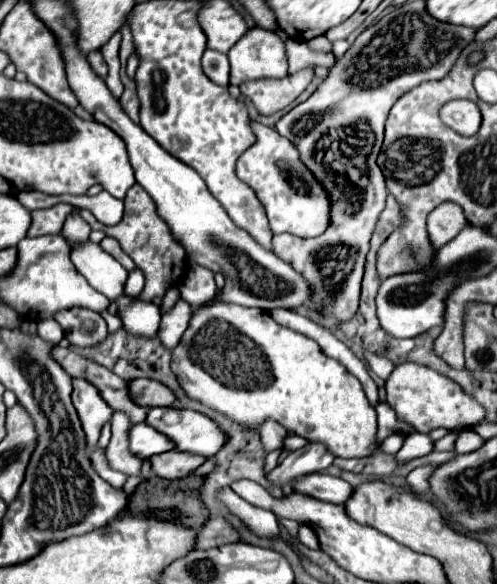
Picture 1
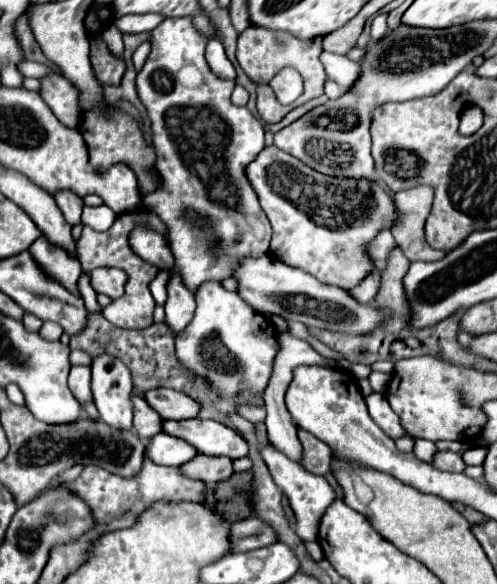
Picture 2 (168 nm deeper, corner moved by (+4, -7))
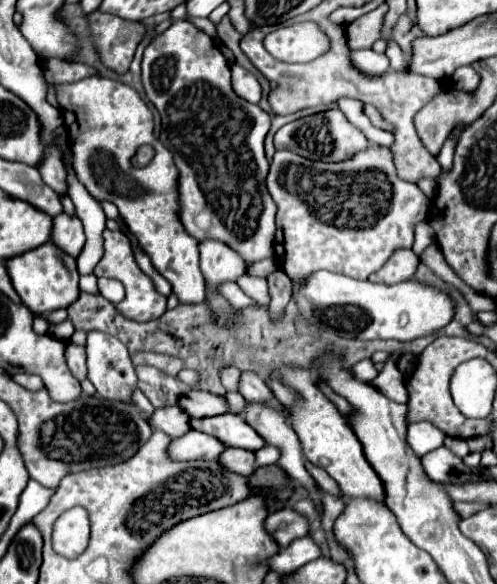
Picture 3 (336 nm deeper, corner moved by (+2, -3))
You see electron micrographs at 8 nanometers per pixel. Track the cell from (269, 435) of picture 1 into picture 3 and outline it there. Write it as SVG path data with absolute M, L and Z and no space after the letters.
M228 367L222 371L222 385L226 387L228 393L238 393L238 383L240 383L240 371L236 367Z

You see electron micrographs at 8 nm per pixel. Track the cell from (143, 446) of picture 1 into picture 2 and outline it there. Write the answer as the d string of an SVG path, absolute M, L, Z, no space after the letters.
M160 433L148 441L148 455L158 465L180 467L198 455L196 447L186 443L184 439Z

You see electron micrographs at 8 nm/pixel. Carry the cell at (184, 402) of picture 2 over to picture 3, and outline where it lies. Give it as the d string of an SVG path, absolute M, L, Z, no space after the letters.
M198 389L182 393L178 397L178 405L182 407L182 411L186 415L192 415L198 419L214 417L214 415L228 411L228 403L224 397L218 397L218 395L212 395L206 391L198 391Z

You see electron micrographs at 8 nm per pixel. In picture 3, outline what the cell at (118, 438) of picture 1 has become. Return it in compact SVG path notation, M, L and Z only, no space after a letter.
M90 331L88 333L88 343L86 343L86 353L88 353L88 379L96 387L98 395L102 399L120 399L122 403L132 403L132 395L138 389L138 379L136 371L130 359L128 349L124 343L120 343L116 337L102 333L102 331Z

